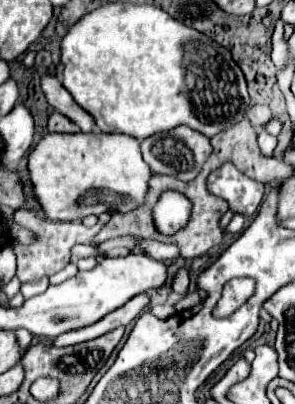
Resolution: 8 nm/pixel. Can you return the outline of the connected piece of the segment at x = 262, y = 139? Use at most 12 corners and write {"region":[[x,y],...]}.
{"region":[[263,130],[257,142],[264,156],[272,156],[277,138]]}

